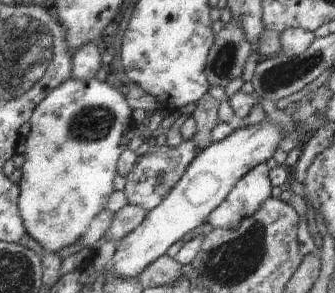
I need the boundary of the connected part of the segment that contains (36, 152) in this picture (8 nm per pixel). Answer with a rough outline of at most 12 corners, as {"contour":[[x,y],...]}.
{"contour":[[70,79],[32,112],[18,209],[60,254],[107,210],[132,109]]}

